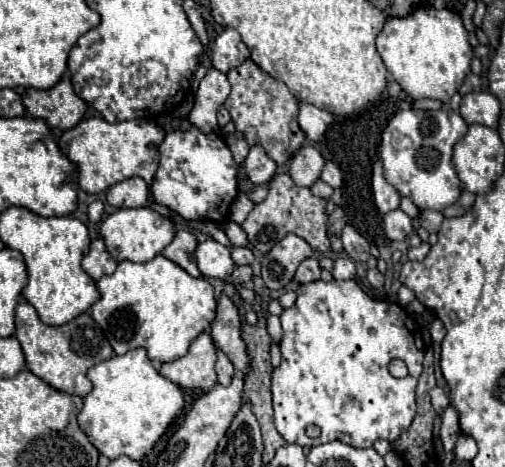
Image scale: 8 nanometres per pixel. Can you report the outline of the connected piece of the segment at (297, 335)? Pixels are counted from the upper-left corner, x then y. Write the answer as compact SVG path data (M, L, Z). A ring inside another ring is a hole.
M314 280L298 288L298 300L280 316L284 336L280 340L282 362L272 372L272 404L276 430L290 444L304 448L314 446L306 436L306 426L316 424L322 434L320 442L340 440L356 448L370 448L378 438L394 442L406 432L416 416L416 384L422 372L424 342L420 326L408 312L394 302L370 298L354 280ZM392 358L402 358L408 366L406 378L394 378L388 372Z

